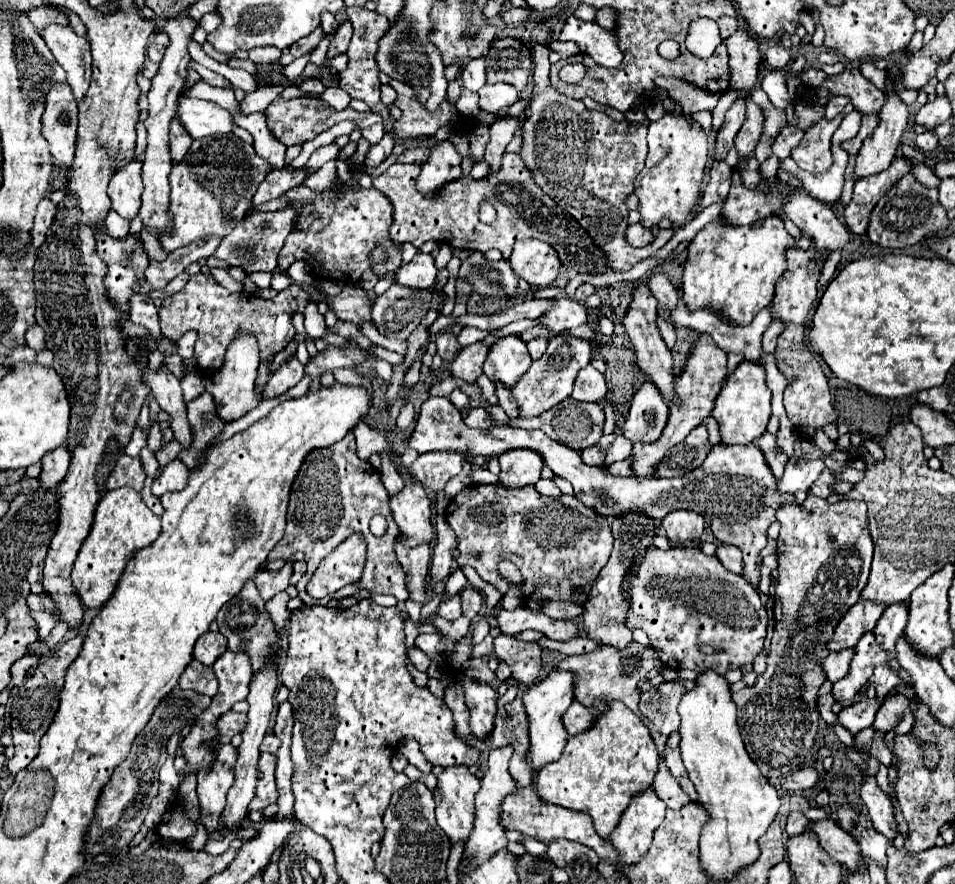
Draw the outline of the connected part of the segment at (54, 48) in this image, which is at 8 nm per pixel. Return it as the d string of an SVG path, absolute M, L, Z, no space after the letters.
M60 25L46 27L40 35L44 37L58 65L68 73L68 83L74 91L76 101L82 101L82 97L88 91L92 75L92 65L90 65L92 57L90 57L88 39L76 35L72 27L60 27Z

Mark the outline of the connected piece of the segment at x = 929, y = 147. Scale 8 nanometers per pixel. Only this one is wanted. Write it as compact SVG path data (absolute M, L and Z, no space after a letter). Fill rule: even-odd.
M922 133L916 137L916 147L926 153L932 153L938 147L938 137L934 133Z

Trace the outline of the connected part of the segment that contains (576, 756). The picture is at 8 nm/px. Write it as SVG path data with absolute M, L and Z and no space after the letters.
M612 701L610 711L600 713L594 727L568 737L558 761L546 765L534 779L542 801L572 811L588 813L600 837L608 837L618 825L630 799L652 785L658 771L658 751L646 729L624 703Z

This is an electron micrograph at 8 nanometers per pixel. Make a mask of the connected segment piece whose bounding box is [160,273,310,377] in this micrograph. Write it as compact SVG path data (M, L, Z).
M202 273L192 275L190 281L184 285L182 291L178 291L172 297L166 297L160 309L160 329L162 335L170 341L178 341L186 331L196 331L198 341L194 349L194 357L198 361L198 369L202 375L208 377L208 371L214 375L220 371L224 363L224 353L230 347L230 343L238 337L240 331L252 333L258 341L260 349L260 363L272 359L276 353L280 353L296 335L292 327L292 315L298 311L304 311L310 295L306 289L298 285L290 285L288 289L280 291L274 299L262 299L262 297L250 297L250 293L230 293L228 289L220 287L214 277L206 277Z

